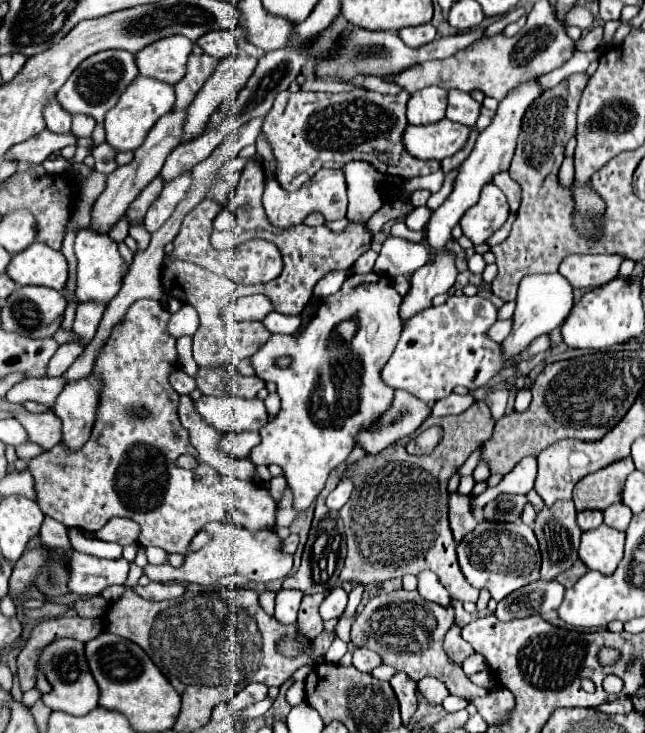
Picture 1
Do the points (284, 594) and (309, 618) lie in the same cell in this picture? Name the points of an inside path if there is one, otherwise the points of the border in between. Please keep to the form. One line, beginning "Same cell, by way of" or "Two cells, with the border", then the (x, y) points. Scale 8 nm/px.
Two cells, with the border (296, 626), (298, 621), (298, 612), (300, 609), (300, 604), (304, 595)

